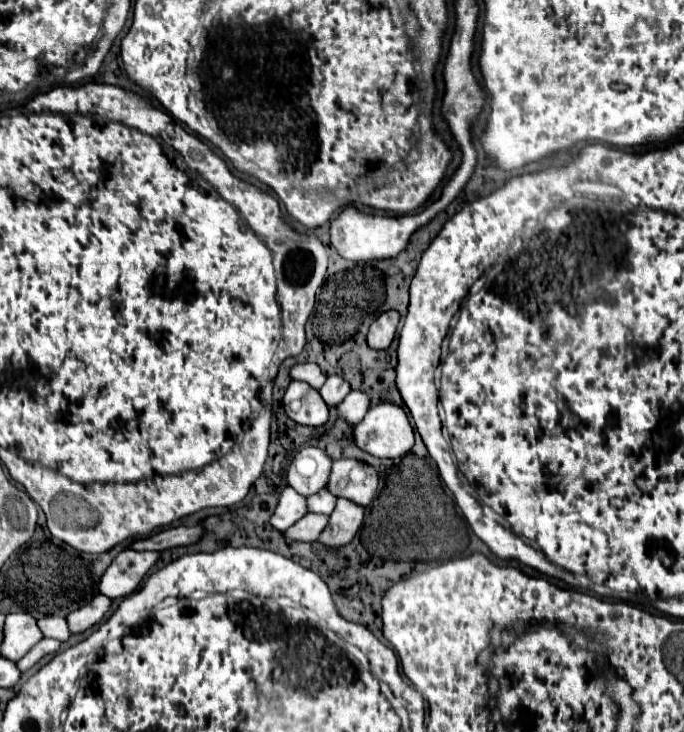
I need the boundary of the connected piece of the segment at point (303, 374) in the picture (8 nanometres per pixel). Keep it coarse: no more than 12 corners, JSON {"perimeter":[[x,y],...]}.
{"perimeter":[[315,363],[293,365],[289,375],[313,389],[327,379]]}

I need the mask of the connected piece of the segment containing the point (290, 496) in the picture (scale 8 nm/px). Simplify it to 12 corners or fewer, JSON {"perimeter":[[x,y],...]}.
{"perimeter":[[285,487],[269,523],[287,531],[307,515],[305,497]]}

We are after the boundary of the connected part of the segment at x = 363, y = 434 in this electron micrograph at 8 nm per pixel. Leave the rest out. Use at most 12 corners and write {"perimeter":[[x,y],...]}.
{"perimeter":[[383,401],[353,427],[353,441],[373,457],[411,451],[405,411]]}

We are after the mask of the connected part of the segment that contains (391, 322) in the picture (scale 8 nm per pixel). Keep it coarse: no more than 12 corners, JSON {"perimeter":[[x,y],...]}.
{"perimeter":[[385,311],[371,323],[367,343],[387,349],[399,325],[397,311]]}

